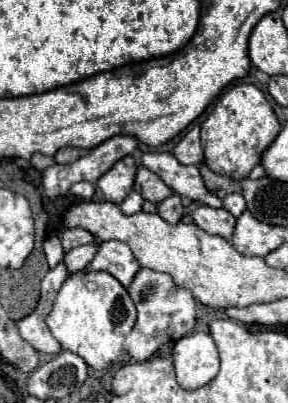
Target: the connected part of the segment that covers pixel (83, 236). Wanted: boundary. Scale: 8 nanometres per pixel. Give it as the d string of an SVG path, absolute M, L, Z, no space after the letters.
M65 229L61 233L61 241L63 241L63 249L71 251L77 245L85 245L85 243L95 241L95 237L85 229Z

